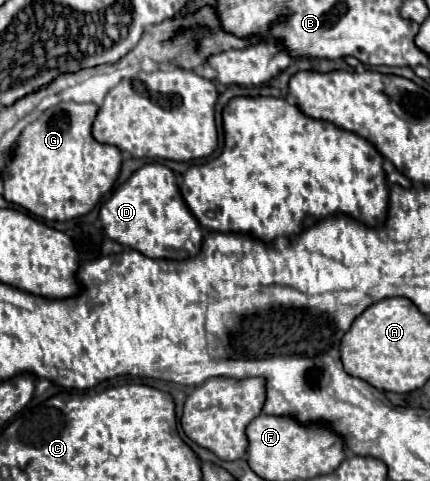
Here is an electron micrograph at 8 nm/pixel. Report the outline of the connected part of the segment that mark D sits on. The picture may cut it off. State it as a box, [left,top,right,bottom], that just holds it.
[99,163,201,259]

